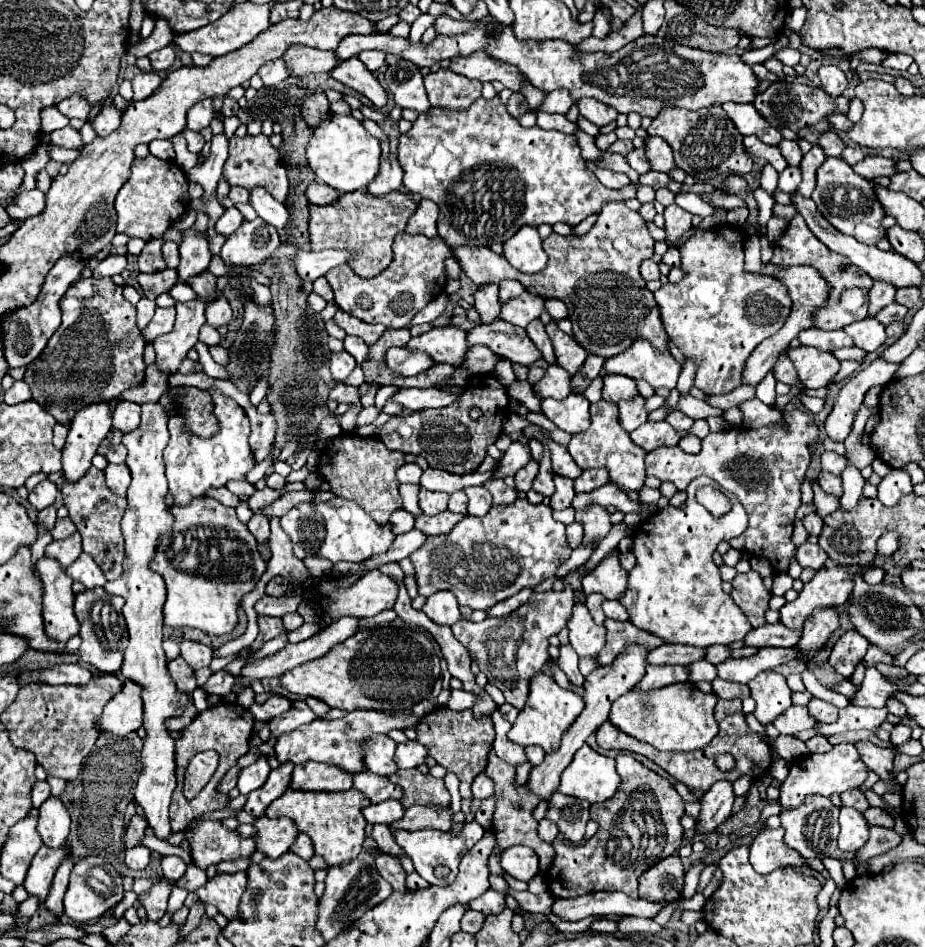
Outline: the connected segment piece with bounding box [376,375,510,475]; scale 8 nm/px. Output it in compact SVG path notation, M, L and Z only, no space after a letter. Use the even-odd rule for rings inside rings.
M476 375L470 379L468 387L452 405L442 409L422 409L414 413L406 413L402 417L390 419L376 435L384 441L384 445L392 451L422 455L430 467L444 469L448 473L472 473L486 457L486 447L498 439L502 433L504 419L508 417L506 387L492 375ZM478 407L482 415L478 419L470 417L470 411Z

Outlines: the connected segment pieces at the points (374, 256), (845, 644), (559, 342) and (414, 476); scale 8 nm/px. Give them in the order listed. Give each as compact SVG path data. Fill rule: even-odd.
M362 191L342 195L334 205L310 207L310 241L314 251L322 249L354 249L358 257L349 265L361 277L374 277L392 261L392 243L404 231L408 217L414 213L416 203L404 193L386 195L386 199L370 199Z
M844 631L830 653L830 665L848 679L854 673L858 661L866 655L868 645L868 639L862 639L858 631Z
M550 321L546 325L546 333L554 345L554 355L556 355L556 363L560 367L564 367L570 375L578 373L580 367L584 365L588 353L566 333L562 333L554 321Z
M404 463L404 467L400 467L396 471L396 479L400 483L420 483L420 475L422 475L422 469L416 465L416 463Z

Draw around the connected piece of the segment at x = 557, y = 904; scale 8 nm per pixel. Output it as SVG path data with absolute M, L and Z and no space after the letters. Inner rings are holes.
M598 891L574 899L554 899L550 913L564 921L580 921L590 915L632 915L652 919L662 907L664 903L658 905L646 899L630 899L618 891Z

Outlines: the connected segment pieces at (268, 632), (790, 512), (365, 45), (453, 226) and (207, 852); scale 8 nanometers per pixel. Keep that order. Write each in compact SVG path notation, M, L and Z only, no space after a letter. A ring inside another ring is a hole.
M258 617L258 627L260 627L260 633L256 637L256 641L252 643L252 649L260 649L266 641L278 637L278 635L284 635L286 629L282 625L282 619L278 617Z
M786 411L784 419L788 423L786 431L782 425L776 425L710 433L698 455L688 455L678 445L660 447L646 455L646 475L658 477L660 481L672 481L678 491L684 491L698 475L706 475L720 487L732 491L748 513L748 529L734 539L734 547L766 557L778 573L788 571L790 557L796 551L790 535L794 529L794 515L800 507L800 487L812 459L812 445L818 439L818 427L808 413Z
M482 27L472 29L470 33L446 37L436 35L430 45L416 43L412 45L408 39L392 37L388 33L374 35L350 35L340 41L334 49L340 61L360 55L366 49L378 49L384 53L400 55L416 63L418 67L434 67L442 59L450 59L454 55L470 55L470 51L486 51L494 59L500 59L512 67L516 67L534 87L550 93L554 89L570 91L574 101L584 97L594 97L618 113L636 111L642 117L654 119L664 107L682 107L688 111L698 111L710 105L722 105L726 101L734 103L752 103L754 91L758 87L758 79L752 69L742 63L738 55L720 55L706 53L700 49L690 49L684 45L670 45L660 35L642 35L636 41L628 43L616 53L586 53L582 55L568 41L550 41L550 43L518 43L510 27L504 27L498 41L490 37L490 33Z
M480 97L466 111L430 107L426 115L418 115L408 133L400 135L398 161L404 169L404 187L422 195L422 199L434 201L440 207L438 235L446 241L448 247L490 247L494 243L504 243L524 225L538 227L542 223L554 225L562 221L574 227L592 213L598 213L602 205L610 201L632 199L636 193L632 185L618 191L604 187L586 167L574 135L546 131L538 125L522 127L506 111L498 97L492 101Z
M202 821L188 835L192 847L192 859L200 869L218 865L220 861L236 861L250 857L256 851L256 843L248 837L240 837L220 825L220 821Z

